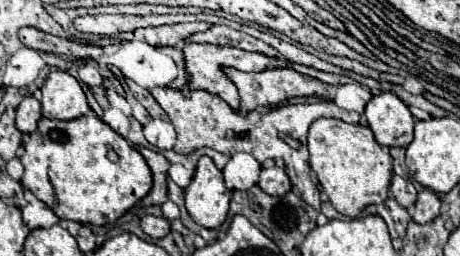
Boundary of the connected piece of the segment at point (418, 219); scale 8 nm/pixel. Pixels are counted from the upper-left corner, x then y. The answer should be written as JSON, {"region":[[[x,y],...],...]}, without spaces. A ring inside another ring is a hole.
{"region":[[[421,189],[415,201],[415,209],[411,211],[411,219],[415,223],[429,223],[441,211],[441,201],[431,189]]]}

